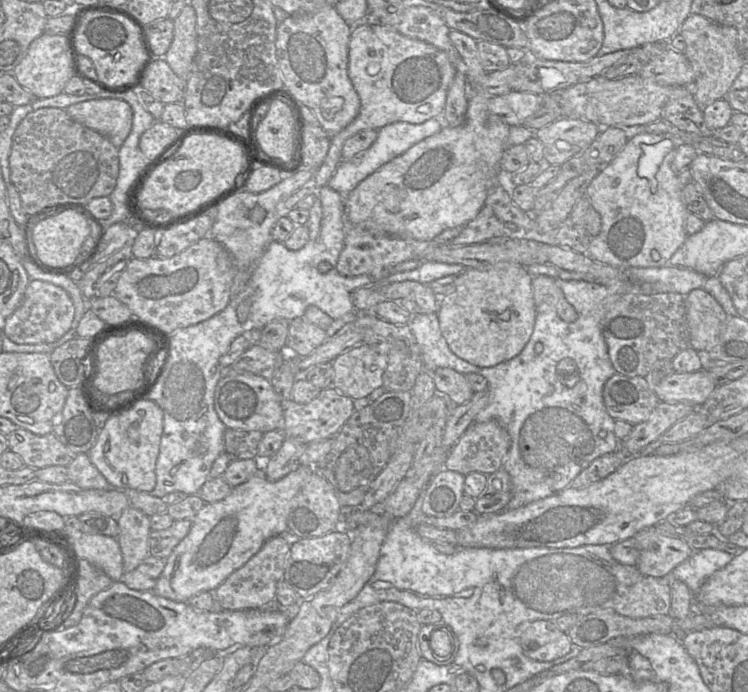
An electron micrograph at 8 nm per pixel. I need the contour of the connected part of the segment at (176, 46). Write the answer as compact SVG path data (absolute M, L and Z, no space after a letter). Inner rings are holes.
M189 2L173 23L172 43L165 56L157 58L164 58L173 72L186 82L197 52L196 12Z

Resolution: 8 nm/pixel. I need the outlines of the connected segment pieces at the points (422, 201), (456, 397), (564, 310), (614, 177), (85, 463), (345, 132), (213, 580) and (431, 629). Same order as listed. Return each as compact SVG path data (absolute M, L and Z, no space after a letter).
M450 30L449 37L466 65L469 101L465 121L457 127L443 127L438 133L415 144L344 195L346 219L371 234L431 241L446 229L462 228L475 219L485 206L488 189L501 172L500 162L507 148L510 126L489 112L490 97L472 92L472 84L479 82L479 78L487 73L480 62L477 40L457 30Z
M437 368L429 373L434 379L437 392L448 396L457 405L466 403L474 395L466 376L462 373L451 368Z
M545 275L533 276L532 287L536 307L542 304L554 307L560 318L566 322L578 319L577 311L568 303L554 278Z
M638 133L629 138L625 146L595 176L585 195L591 206L601 216L602 227L597 236L591 238L587 255L598 262L619 269L631 267L662 267L687 238L685 220L690 213L683 201L682 185L678 173L672 169L676 143L663 135Z
M79 453L74 456L67 466L69 481L83 489L112 489L106 478L92 464L88 453Z
M358 20L351 27L348 49L348 76L360 98L357 117L330 139L330 148L322 165L314 172L314 190L327 185L342 161L345 141L356 133L395 122L423 123L445 109L446 97L456 70L447 54L434 45L400 34L376 20Z
M261 463L260 470L246 482L233 487L231 493L227 497L218 502L205 503L201 510L191 520L192 524L188 534L175 546L171 554L165 560L164 570L159 576L155 587L152 589L152 592L158 596L165 597L176 602L188 603L188 600L190 598L200 592L215 590L231 573L243 566L253 555L255 555L270 538L278 536L282 532L288 530L287 519L293 501L301 491L303 486L310 480L314 472L315 468L313 466L299 465L295 470L293 470L280 480L271 482L267 480L265 474L263 473Z
M442 621L424 624L418 634L418 649L423 659L446 666L454 661L459 641L451 627Z

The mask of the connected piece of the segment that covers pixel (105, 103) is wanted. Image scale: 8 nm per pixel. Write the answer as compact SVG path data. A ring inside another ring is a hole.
M121 99L88 100L70 105L65 111L72 120L107 137L117 148L132 129L132 108Z

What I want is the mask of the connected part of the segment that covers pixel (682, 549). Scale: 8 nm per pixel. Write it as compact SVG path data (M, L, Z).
M654 526L640 530L633 538L640 551L635 566L643 576L664 577L694 553L686 542L664 536Z

